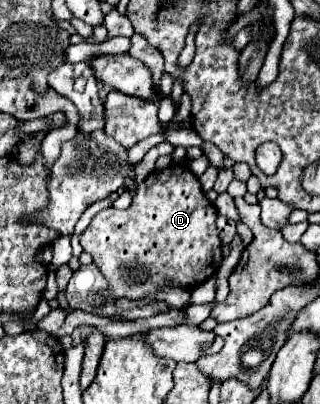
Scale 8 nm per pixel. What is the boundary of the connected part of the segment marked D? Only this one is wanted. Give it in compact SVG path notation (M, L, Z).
M172 165L148 173L126 211L114 207L100 211L80 235L80 245L94 257L116 299L144 299L164 285L194 289L216 275L224 259L214 203L206 199L198 177L188 167Z

